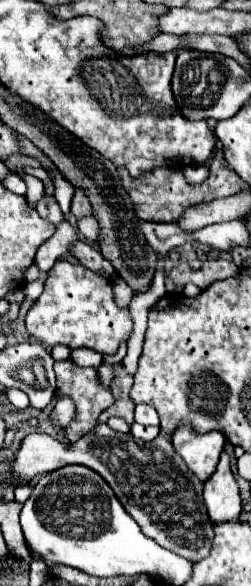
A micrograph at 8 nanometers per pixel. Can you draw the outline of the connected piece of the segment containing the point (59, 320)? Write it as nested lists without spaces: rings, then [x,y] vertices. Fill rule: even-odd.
[[[57,261],[45,281],[45,291],[29,309],[27,331],[47,347],[67,345],[69,349],[89,347],[103,355],[115,355],[119,345],[129,339],[133,319],[129,307],[119,307],[113,299],[113,285],[83,265]]]

